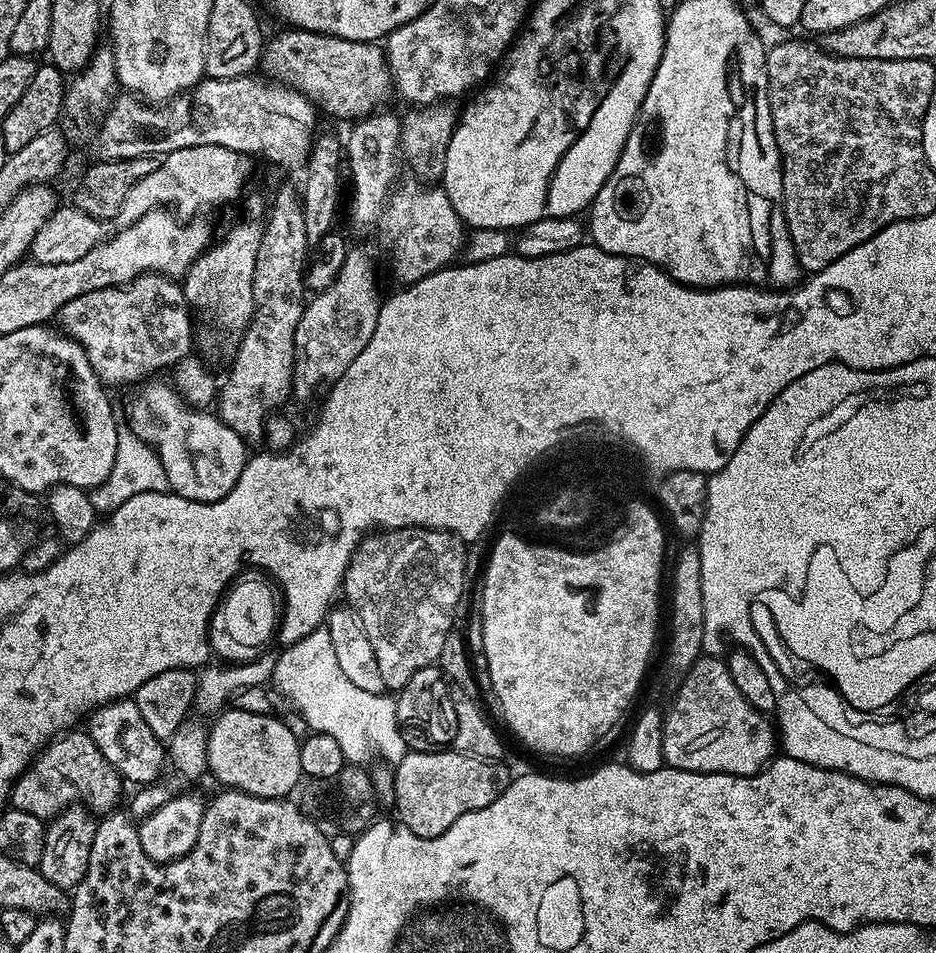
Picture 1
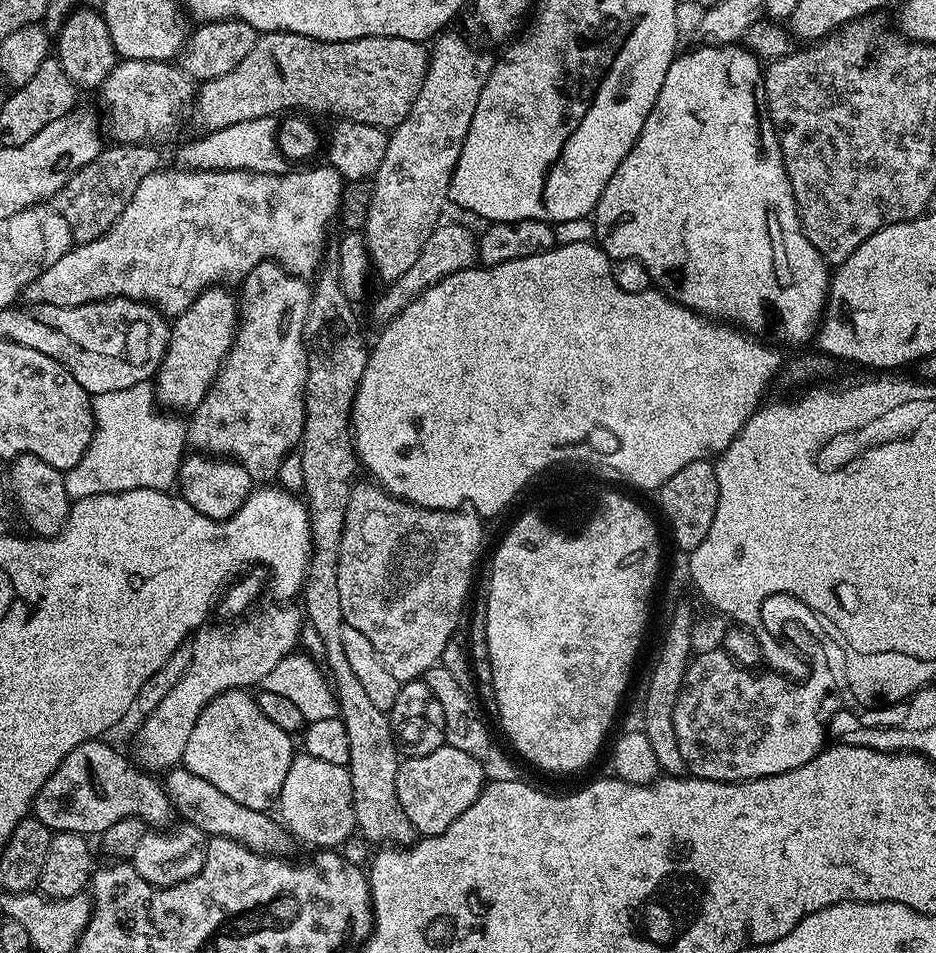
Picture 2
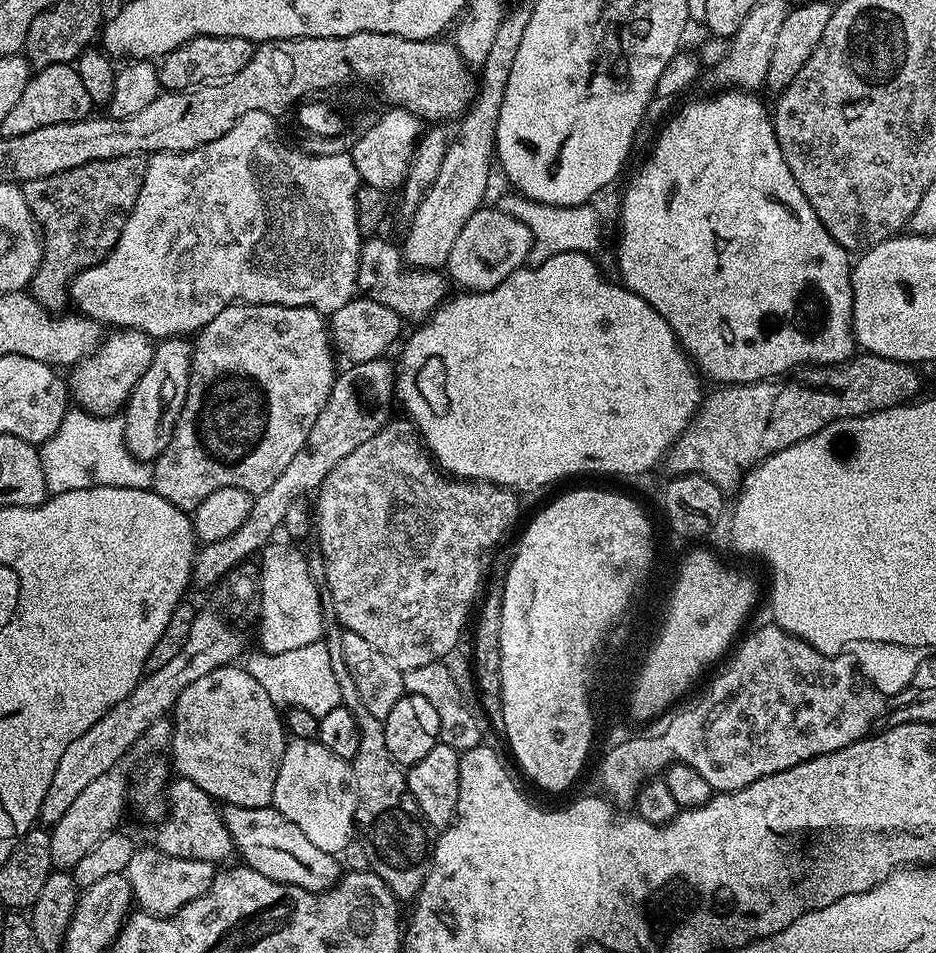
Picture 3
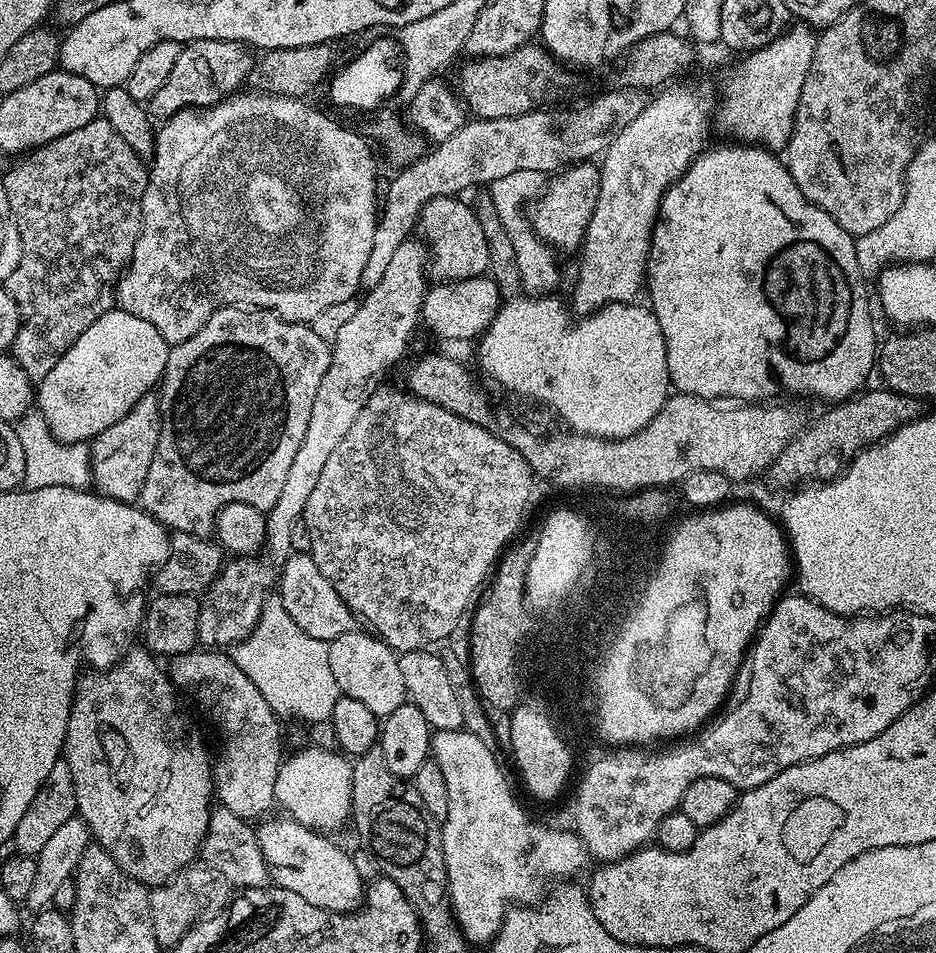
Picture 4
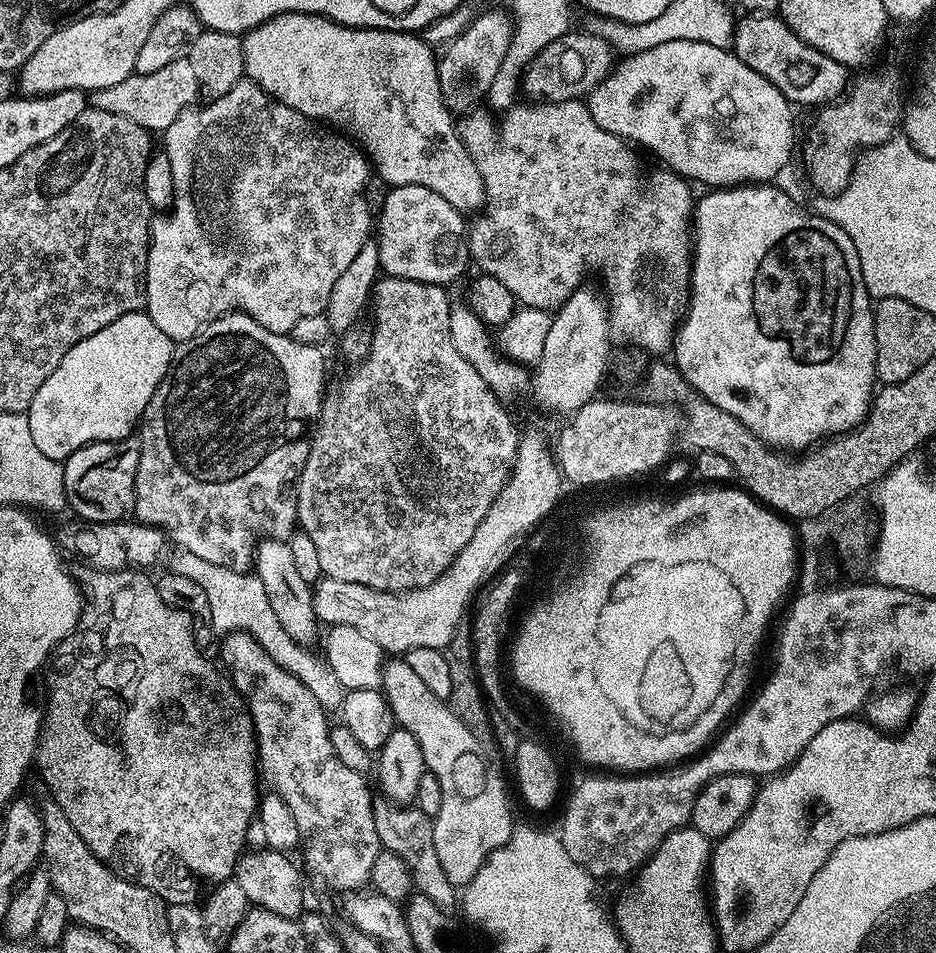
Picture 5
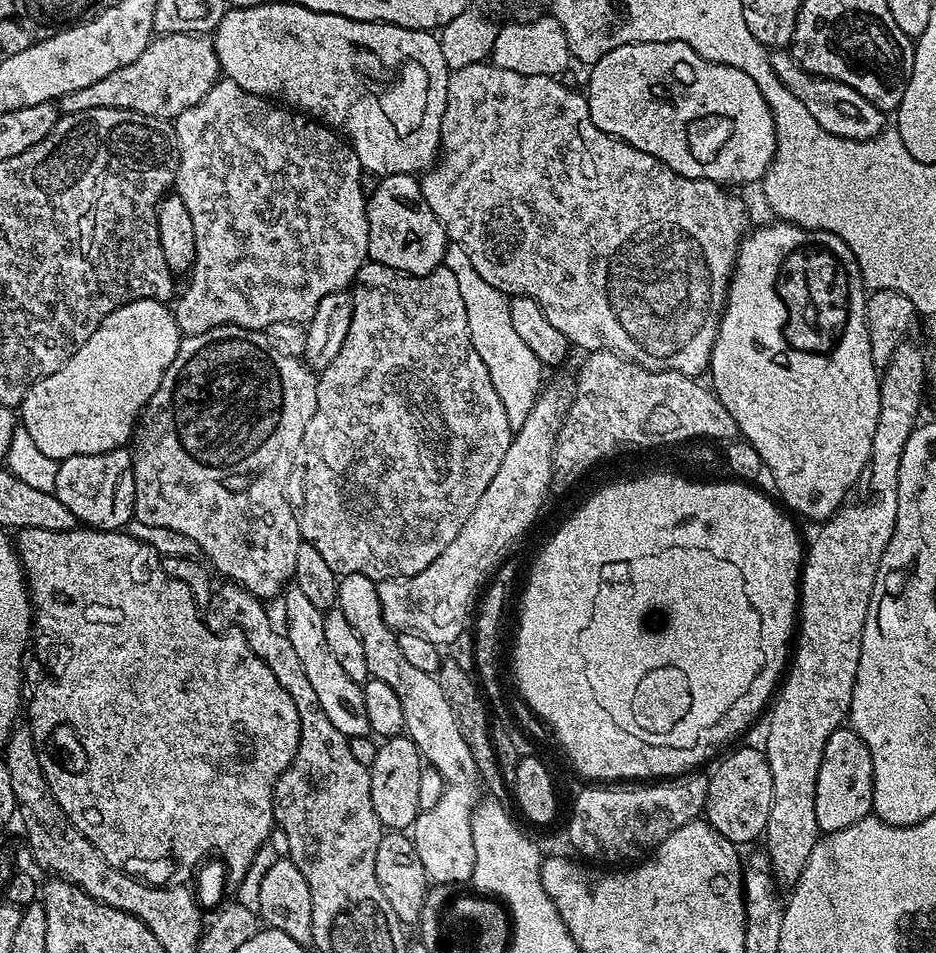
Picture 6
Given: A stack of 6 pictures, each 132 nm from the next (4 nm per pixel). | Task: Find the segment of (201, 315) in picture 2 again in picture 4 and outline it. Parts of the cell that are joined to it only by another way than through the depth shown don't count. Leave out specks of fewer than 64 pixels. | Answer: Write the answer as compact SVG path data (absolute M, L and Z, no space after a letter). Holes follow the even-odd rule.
M152 394L140 399L134 406L134 410L130 410L130 414L122 418L122 422L114 422L110 430L102 430L102 434L98 434L90 444L91 483L95 491L120 504L139 501L140 491L146 482L146 473L150 470L150 462L154 460L154 450L158 448L159 433L160 402Z

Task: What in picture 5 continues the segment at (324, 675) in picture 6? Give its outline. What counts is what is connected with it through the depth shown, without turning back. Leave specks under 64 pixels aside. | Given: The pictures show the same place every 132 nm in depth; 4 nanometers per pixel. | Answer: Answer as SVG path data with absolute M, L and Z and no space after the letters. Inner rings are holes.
M261 540L256 546L254 573L265 586L271 609L274 610L275 617L290 638L303 646L312 646L315 640L317 643L322 632L322 625L314 614L313 585L304 582L301 575L297 573L290 544L282 540Z

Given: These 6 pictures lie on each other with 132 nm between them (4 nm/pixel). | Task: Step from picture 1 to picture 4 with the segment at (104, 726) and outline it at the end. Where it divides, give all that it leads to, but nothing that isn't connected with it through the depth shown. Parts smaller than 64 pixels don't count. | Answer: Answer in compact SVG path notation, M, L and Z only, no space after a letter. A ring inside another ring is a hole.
M268 818L256 828L262 858L266 858L268 875L277 888L294 890L310 906L331 912L354 912L359 909L366 891L366 881L358 874L351 855L343 852L331 835L316 831L291 818Z

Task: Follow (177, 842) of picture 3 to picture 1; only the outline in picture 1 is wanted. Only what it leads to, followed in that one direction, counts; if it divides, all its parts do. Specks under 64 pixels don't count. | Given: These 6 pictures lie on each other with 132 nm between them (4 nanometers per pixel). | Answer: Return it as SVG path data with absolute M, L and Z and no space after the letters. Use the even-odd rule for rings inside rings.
M68 730L45 744L36 759L12 786L11 807L26 810L34 818L49 821L66 808L83 806L93 814L107 814L120 800L122 777L102 758L102 750L94 746L87 731Z

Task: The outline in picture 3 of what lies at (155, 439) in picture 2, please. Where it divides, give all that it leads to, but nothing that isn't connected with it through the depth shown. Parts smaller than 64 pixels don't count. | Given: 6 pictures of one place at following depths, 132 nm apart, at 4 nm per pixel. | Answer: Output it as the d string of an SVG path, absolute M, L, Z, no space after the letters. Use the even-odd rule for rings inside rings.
M70 410L38 451L42 474L46 474L46 486L52 494L98 486L146 489L152 486L152 464L130 454L124 441L123 419L116 414L96 416L92 412Z

